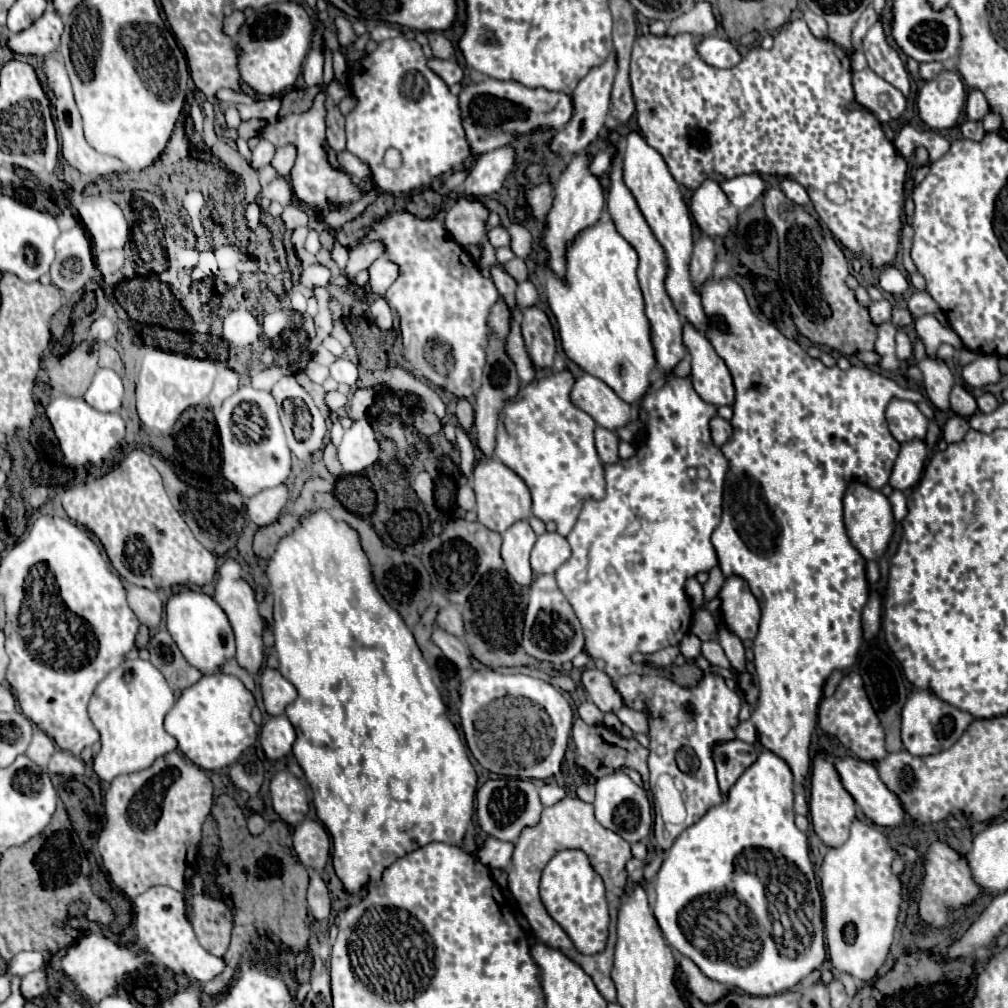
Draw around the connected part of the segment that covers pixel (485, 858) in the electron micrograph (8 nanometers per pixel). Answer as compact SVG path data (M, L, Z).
M489 836L479 848L477 858L489 868L507 868L511 864L513 848L515 848L513 842L505 842L495 836Z

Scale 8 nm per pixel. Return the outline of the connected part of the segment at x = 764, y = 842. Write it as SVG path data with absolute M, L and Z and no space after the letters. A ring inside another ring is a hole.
M763 750L755 764L751 764L731 786L727 798L721 804L711 806L699 822L679 834L657 872L655 894L653 914L665 940L681 956L693 960L711 980L739 988L751 996L773 996L787 992L823 964L821 894L809 858L807 836L795 826L793 772L783 758L771 750ZM729 896L743 904L751 914L727 914L725 906L727 900L731 900Z

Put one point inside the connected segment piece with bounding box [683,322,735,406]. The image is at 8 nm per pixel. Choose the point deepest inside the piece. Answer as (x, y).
(712, 380)

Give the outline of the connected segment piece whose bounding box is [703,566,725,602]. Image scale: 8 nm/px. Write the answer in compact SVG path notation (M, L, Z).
M715 566L715 568L709 572L709 580L707 580L707 584L703 586L703 590L705 590L705 600L707 600L707 602L719 592L719 588L723 586L723 582L725 582L725 576L723 576L721 568Z

